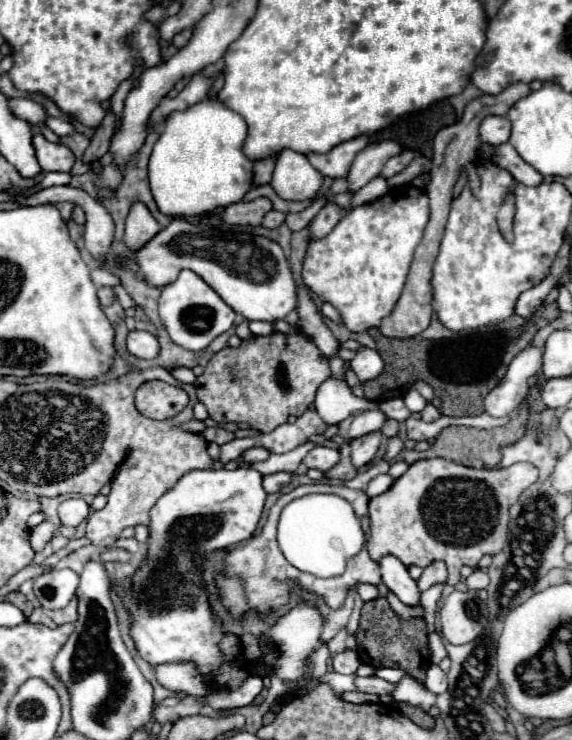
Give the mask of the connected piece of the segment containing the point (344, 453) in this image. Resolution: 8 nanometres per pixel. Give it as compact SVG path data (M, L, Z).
M344 442L342 448L340 448L340 462L326 472L328 478L338 478L338 480L350 480L358 474L356 466L352 464L352 458L350 458L350 442Z

